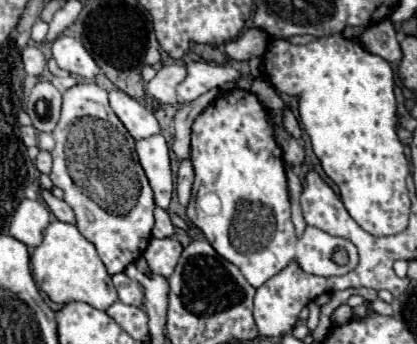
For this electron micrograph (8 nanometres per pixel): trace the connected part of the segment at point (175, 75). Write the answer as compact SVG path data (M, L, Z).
M169 64L157 70L155 78L147 84L147 94L163 104L177 104L177 84L185 78L185 68L181 64Z

